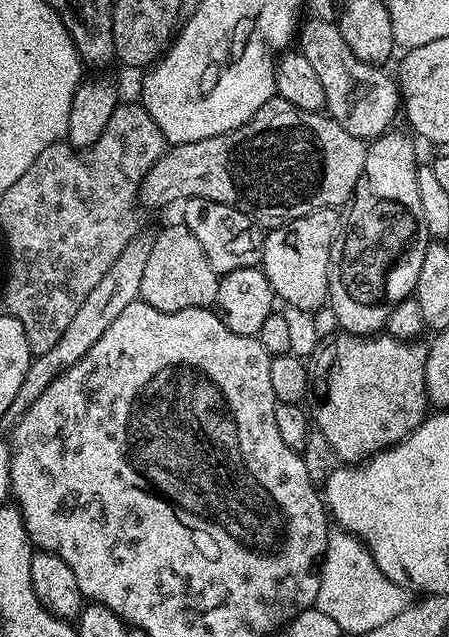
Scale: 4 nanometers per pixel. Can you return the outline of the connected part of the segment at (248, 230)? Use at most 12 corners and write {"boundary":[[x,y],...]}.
{"boundary":[[192,197],[183,223],[219,275],[260,266],[265,233],[234,205]]}

